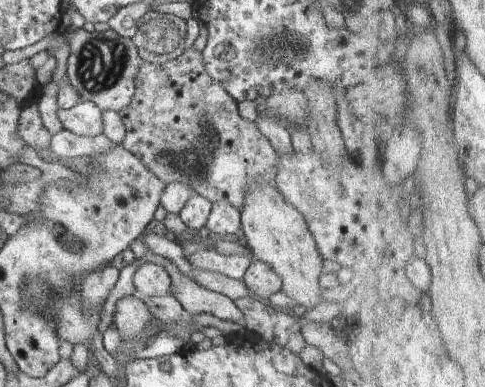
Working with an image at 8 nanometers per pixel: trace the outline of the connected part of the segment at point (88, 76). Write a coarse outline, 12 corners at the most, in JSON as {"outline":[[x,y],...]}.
{"outline":[[70,32],[68,79],[82,100],[116,113],[143,62],[132,39]]}

